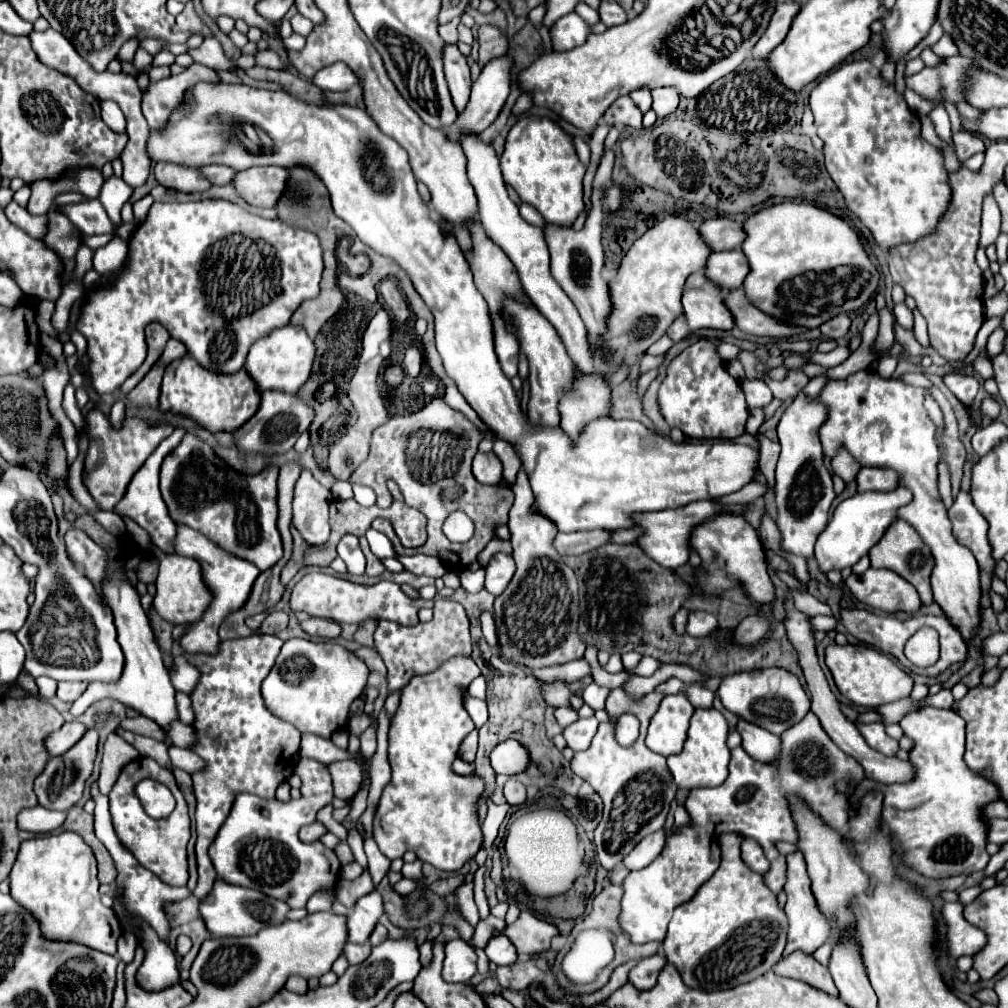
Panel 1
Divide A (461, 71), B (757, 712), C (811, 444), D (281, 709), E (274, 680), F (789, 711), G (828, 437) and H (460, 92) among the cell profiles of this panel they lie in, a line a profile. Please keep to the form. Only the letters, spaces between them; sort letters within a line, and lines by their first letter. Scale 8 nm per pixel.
A H
B F
C
D E
G

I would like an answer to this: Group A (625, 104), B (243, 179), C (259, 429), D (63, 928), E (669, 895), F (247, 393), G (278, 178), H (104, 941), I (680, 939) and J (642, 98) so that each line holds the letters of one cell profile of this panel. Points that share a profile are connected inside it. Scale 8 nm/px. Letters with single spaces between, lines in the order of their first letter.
A
B G
C
D H
E
F
I
J

